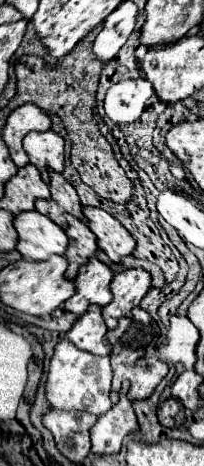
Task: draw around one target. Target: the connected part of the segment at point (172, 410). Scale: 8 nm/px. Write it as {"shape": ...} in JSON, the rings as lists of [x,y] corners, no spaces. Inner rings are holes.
{"shape":[[[167,399],[159,405],[159,423],[163,427],[181,427],[185,423],[185,407],[179,399]]]}

